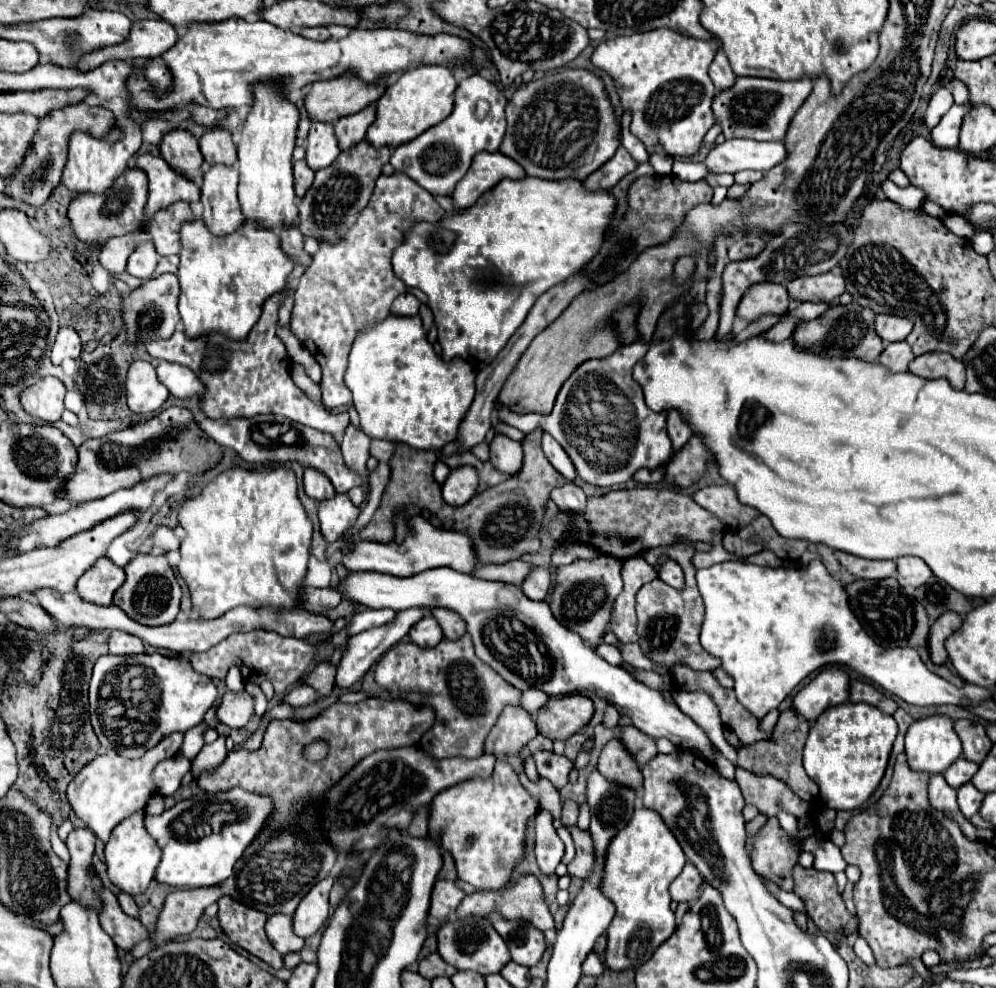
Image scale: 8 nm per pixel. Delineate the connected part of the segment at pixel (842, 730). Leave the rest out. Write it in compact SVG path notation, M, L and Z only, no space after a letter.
M842 703L828 707L810 727L804 747L804 769L820 787L820 799L830 809L852 811L878 787L898 733L892 715L866 703Z

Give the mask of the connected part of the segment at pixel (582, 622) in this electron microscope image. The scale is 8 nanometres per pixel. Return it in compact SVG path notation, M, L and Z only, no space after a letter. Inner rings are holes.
M600 555L592 561L576 559L572 565L556 567L556 585L550 595L550 609L564 627L578 633L584 641L590 643L592 649L596 649L600 639L610 631L612 607L622 591L620 569L622 561L608 555Z

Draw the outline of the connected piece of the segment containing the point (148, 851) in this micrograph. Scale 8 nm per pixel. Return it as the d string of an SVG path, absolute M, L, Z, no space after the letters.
M144 811L130 815L128 819L124 819L122 823L118 823L114 827L110 841L106 843L104 855L106 855L108 877L116 887L120 887L122 891L126 891L130 895L138 895L138 893L146 891L146 887L150 885L154 871L160 863L160 847L158 847L158 843L154 843L154 839L150 839L150 835L144 827Z

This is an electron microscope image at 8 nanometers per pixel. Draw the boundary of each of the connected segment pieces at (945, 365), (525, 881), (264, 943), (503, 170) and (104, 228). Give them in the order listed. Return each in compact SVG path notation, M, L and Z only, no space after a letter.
M926 353L910 363L910 373L924 379L948 379L954 389L964 389L966 369L964 363L946 353Z
M524 875L518 879L516 885L512 887L506 887L506 889L498 889L498 891L488 891L488 893L474 893L474 895L468 895L458 911L456 911L456 919L462 919L466 915L482 915L482 917L488 917L492 911L500 911L506 919L526 919L526 921L532 921L534 927L538 927L540 931L546 931L546 929L554 929L554 919L552 919L552 913L548 911L548 905L544 903L542 899L542 887L538 883L538 879L534 875Z
M228 895L220 897L218 907L220 907L218 911L220 927L232 943L256 955L276 971L282 969L282 955L270 945L264 931L264 925L268 921L266 913L246 907Z
M478 153L474 157L470 171L456 183L456 187L450 195L454 209L458 209L458 211L468 209L476 203L476 199L482 193L490 191L502 179L506 179L506 177L520 179L524 175L526 175L524 169L516 161L510 161L506 155L502 157L500 153L494 153L494 155Z
M128 167L128 171L124 171L114 185L110 187L110 191L102 193L102 195L78 195L68 209L68 217L74 229L74 235L78 239L82 239L84 243L92 245L92 247L100 247L106 239L110 237L118 237L118 235L126 235L134 229L138 229L144 221L144 205L146 205L146 195L148 195L148 179L146 173L142 169L134 169Z

